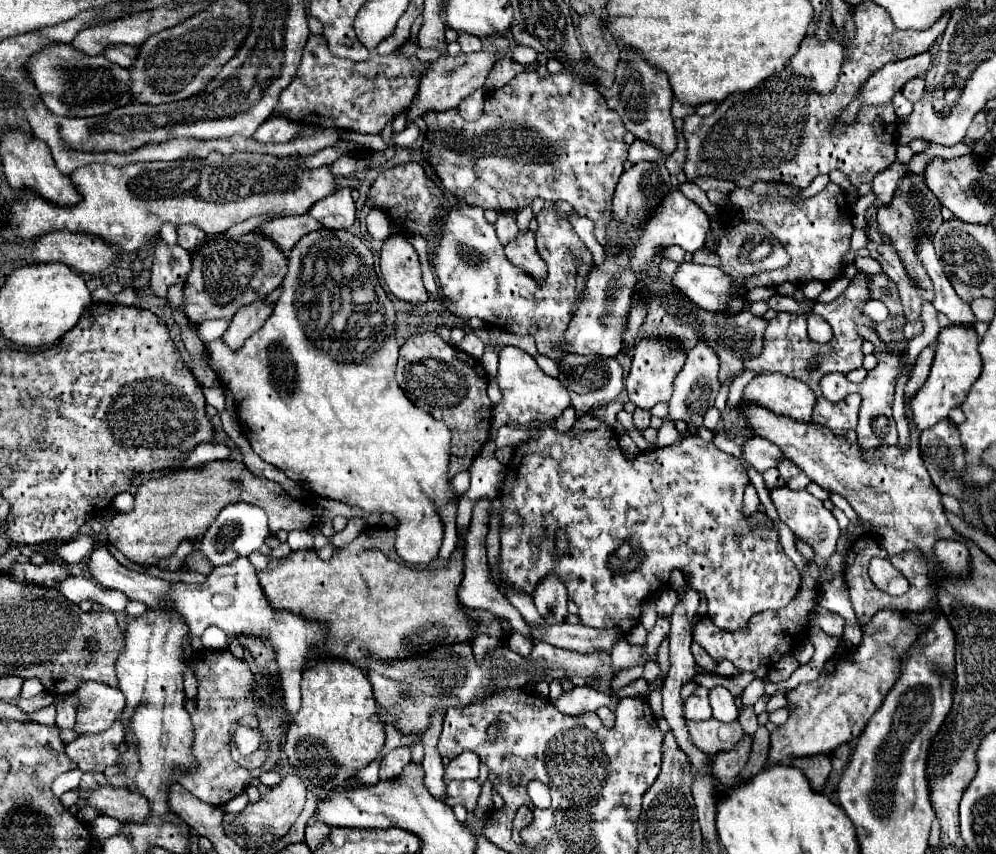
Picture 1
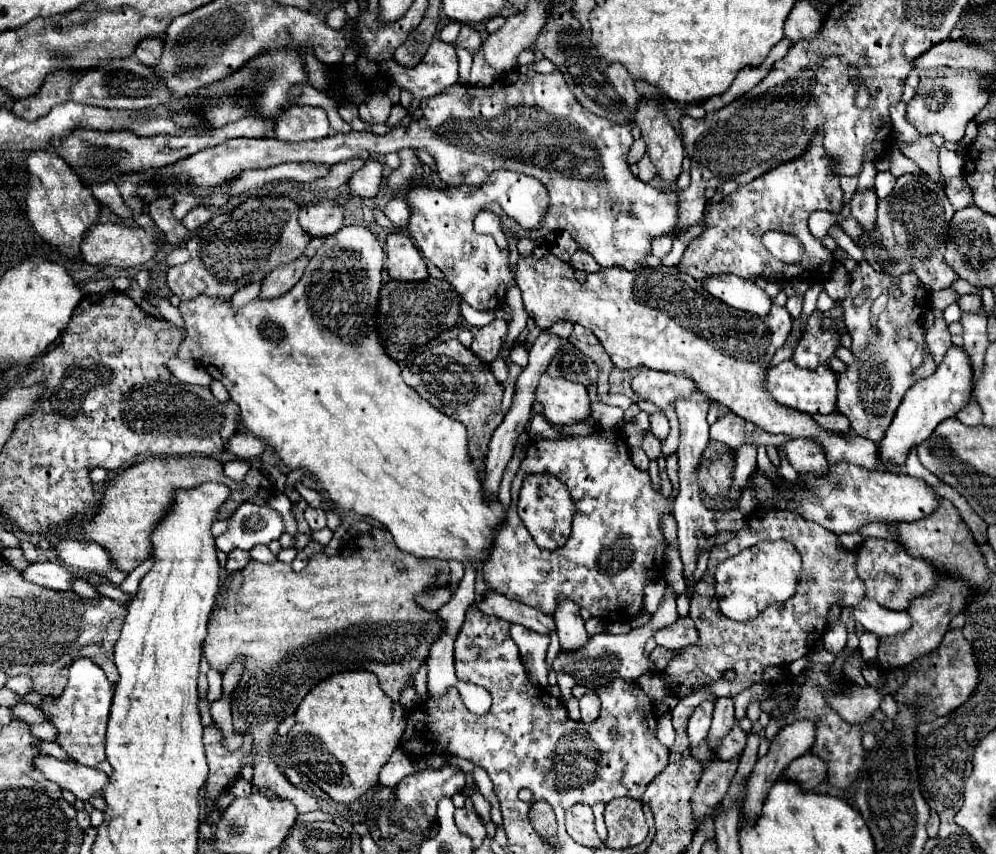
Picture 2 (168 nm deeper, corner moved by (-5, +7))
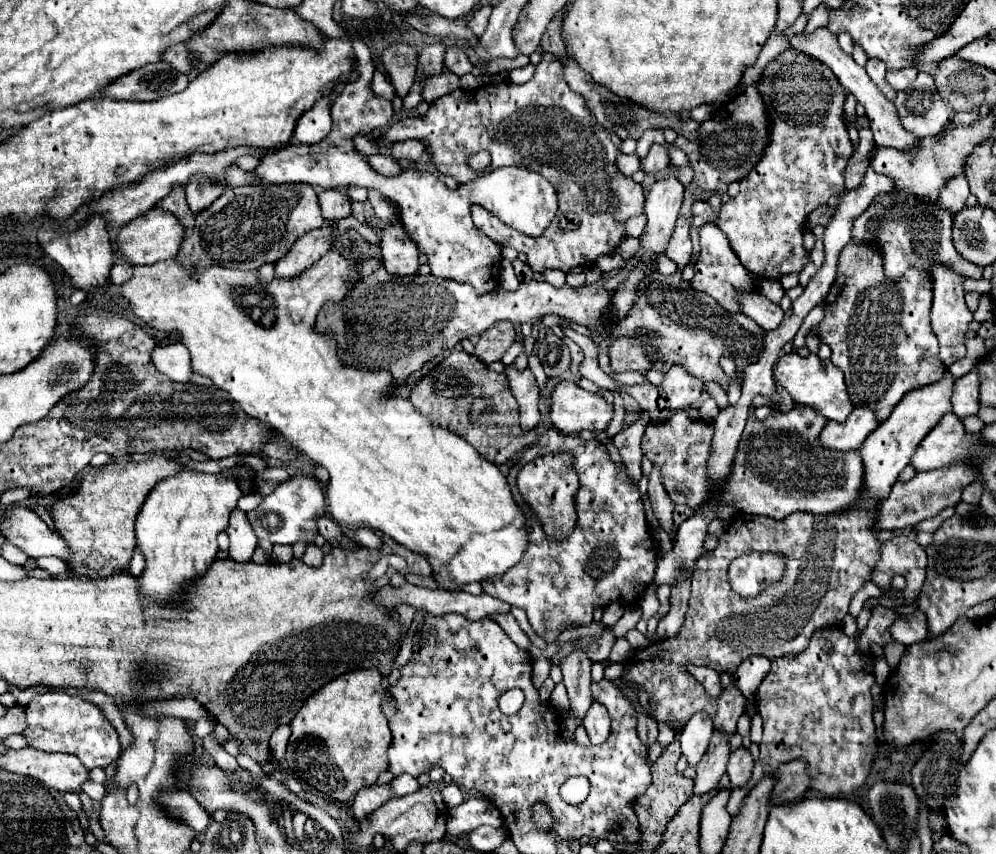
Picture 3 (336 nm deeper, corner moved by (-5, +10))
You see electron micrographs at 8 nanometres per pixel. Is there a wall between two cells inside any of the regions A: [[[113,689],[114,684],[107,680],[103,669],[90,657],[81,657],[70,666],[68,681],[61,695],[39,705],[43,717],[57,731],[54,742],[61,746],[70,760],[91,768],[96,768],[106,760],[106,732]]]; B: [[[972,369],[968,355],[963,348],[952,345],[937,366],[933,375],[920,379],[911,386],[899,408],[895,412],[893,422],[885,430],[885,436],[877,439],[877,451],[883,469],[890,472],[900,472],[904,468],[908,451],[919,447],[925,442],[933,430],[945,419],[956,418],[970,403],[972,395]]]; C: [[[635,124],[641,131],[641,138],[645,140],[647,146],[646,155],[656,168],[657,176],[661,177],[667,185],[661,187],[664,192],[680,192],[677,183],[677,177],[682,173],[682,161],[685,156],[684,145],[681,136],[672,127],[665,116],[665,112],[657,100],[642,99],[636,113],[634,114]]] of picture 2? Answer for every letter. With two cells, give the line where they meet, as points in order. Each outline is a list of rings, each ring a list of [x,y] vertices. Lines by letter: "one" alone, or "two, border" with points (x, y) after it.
A: one
B: one
C: one

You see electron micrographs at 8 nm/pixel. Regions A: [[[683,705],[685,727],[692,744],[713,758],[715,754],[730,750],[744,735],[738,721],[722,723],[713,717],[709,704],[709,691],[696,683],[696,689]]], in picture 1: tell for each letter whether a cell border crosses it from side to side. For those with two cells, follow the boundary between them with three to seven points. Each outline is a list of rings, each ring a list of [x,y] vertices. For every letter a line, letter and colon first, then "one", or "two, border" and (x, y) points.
A: two, border (713, 717), (698, 721), (685, 719)

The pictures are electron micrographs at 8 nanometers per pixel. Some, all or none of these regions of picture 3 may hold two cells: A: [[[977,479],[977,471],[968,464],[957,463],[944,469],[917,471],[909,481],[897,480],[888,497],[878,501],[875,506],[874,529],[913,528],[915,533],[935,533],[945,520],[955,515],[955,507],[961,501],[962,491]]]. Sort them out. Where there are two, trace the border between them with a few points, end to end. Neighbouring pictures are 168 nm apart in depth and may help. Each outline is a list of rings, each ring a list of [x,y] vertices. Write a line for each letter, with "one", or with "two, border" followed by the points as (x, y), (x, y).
A: two, border (955, 506), (948, 505), (935, 515), (923, 519), (912, 527)

